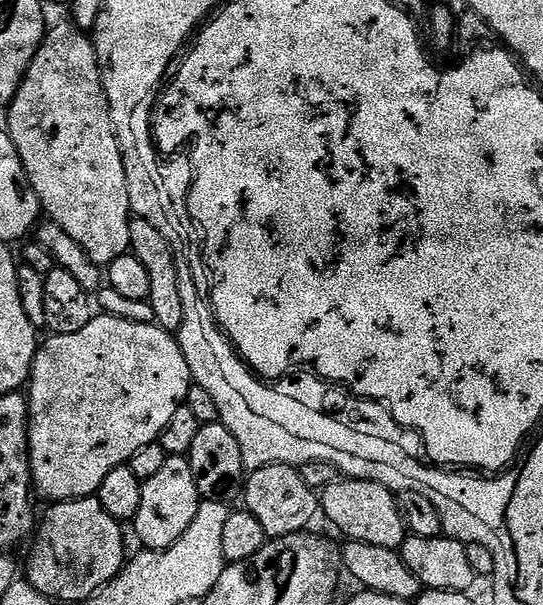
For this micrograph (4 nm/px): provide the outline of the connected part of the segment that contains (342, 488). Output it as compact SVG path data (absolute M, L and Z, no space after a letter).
M340 478L333 486L323 489L321 512L324 517L327 515L328 522L337 531L347 535L348 541L356 540L369 546L385 546L399 550L409 535L396 493L372 480Z

